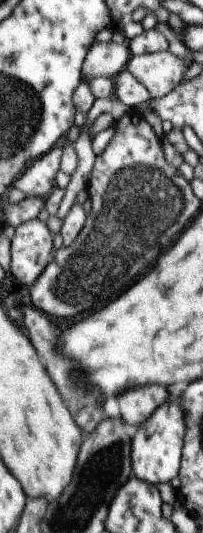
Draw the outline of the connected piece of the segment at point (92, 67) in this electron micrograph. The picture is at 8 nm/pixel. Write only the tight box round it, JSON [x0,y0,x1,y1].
[81,41,129,81]

